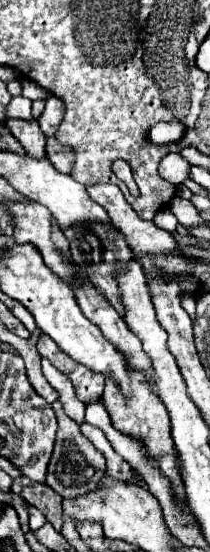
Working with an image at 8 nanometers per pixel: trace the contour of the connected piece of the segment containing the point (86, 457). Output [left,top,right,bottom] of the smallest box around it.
[48,401,106,497]

